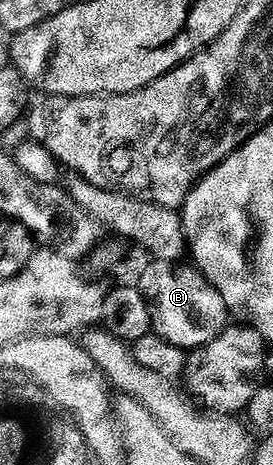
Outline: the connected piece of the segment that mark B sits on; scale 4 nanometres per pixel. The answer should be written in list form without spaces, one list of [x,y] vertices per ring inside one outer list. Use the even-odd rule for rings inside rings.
[[[146,260],[141,269],[141,278],[135,281],[147,303],[151,315],[152,332],[167,343],[175,343],[180,349],[192,351],[200,345],[211,343],[227,327],[230,320],[223,295],[211,287],[211,283],[192,264],[175,261]]]

